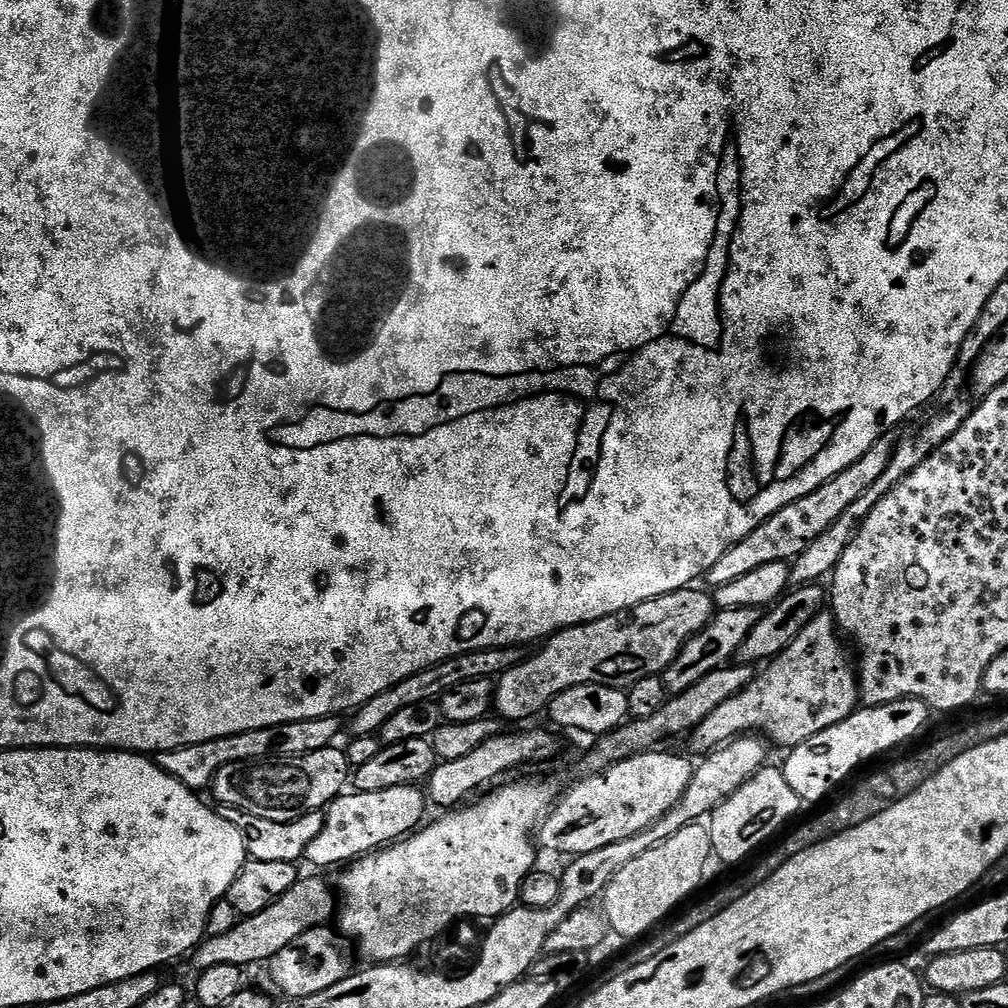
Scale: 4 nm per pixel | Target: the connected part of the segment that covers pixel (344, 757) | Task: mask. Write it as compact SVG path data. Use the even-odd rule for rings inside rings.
M329 746L318 750L317 752L311 752L305 756L269 756L266 760L243 760L242 762L230 762L226 766L222 766L210 785L210 792L213 792L217 796L217 801L220 804L229 804L234 806L238 810L242 810L246 814L254 814L258 818L270 818L274 822L290 822L294 818L298 818L302 814L307 812L319 812L325 806L332 803L337 796L341 795L345 791L344 783L349 783L350 780L350 765L348 762L348 753L343 747L336 748L337 746Z

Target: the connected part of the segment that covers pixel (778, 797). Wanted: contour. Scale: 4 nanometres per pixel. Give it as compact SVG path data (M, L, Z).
M772 767L761 768L710 813L712 851L728 864L746 859L802 807L800 796L790 790L790 782L786 782L783 771Z

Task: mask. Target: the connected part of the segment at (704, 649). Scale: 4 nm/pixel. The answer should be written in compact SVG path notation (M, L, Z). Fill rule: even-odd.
M721 608L713 615L712 621L707 624L702 631L694 634L685 642L678 654L668 668L663 672L664 685L669 697L682 694L694 686L694 682L699 682L701 678L706 678L710 670L718 670L725 667L735 657L736 651L746 642L750 630L758 626L762 615L759 608Z

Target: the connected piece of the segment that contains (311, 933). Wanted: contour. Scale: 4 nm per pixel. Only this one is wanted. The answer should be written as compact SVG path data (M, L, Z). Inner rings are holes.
M313 926L307 932L301 934L286 950L282 950L277 956L267 961L268 976L278 991L284 992L285 997L297 1000L306 998L310 994L318 994L321 990L327 990L334 986L334 982L342 982L350 974L348 960L344 957L342 949L336 945L337 933L328 928Z

